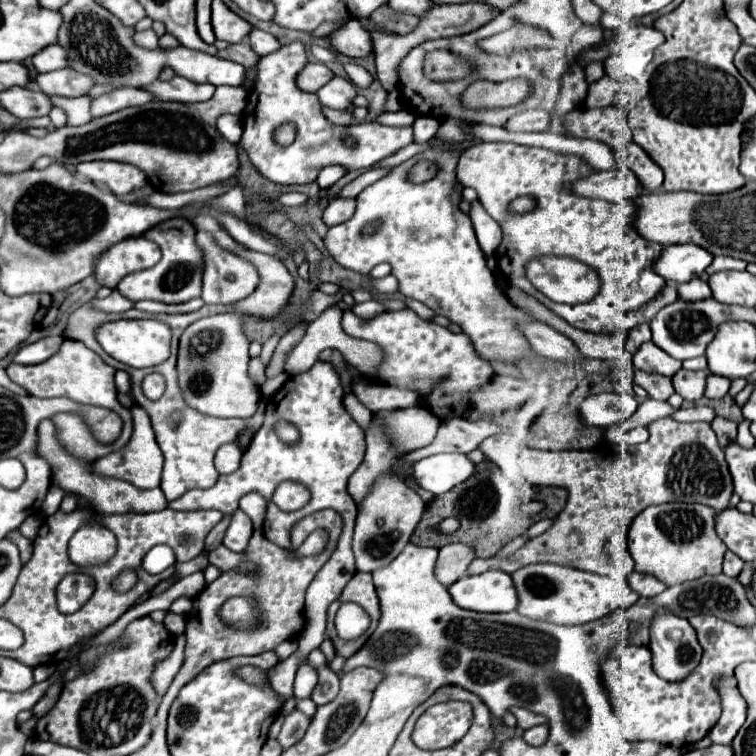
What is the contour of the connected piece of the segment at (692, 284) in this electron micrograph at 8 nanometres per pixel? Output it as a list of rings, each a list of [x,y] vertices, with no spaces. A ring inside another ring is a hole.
[[[700,277],[688,281],[688,283],[680,283],[678,285],[678,295],[680,299],[686,299],[686,301],[696,301],[696,299],[706,299],[710,297],[710,287],[706,281],[702,281]]]

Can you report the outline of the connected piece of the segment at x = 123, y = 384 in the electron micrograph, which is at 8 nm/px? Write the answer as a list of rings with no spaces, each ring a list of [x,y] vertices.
[[[116,371],[114,383],[116,383],[118,393],[130,393],[130,377],[126,371]]]

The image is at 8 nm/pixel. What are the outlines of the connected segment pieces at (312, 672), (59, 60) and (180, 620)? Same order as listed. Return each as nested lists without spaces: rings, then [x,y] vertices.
[[[304,659],[302,665],[298,665],[298,673],[296,673],[296,681],[294,681],[294,697],[296,699],[310,697],[316,683],[318,683],[318,671],[310,665],[308,659]]]
[[[50,45],[32,57],[32,65],[36,67],[38,73],[66,69],[68,67],[68,55],[64,55],[64,47]]]
[[[168,613],[166,619],[164,619],[164,625],[172,635],[182,635],[184,633],[184,617],[180,617],[180,615]]]

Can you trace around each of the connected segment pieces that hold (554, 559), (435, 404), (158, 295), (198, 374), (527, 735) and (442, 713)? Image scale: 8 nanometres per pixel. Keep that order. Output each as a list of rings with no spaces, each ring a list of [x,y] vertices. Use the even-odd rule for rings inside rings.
[[[656,419],[646,429],[650,433],[646,443],[608,451],[540,451],[526,447],[520,453],[524,473],[546,473],[546,485],[564,487],[568,491],[566,509],[546,533],[530,539],[518,553],[506,559],[474,559],[468,573],[478,575],[488,569],[514,573],[532,563],[556,563],[606,575],[610,571],[610,559],[604,553],[606,541],[616,529],[628,531],[632,519],[646,507],[684,501],[716,507],[716,511],[728,509],[734,493],[732,475],[726,471],[724,451],[718,447],[710,423]],[[552,475],[558,477],[554,479],[558,483],[552,483]]]
[[[412,309],[386,311],[370,321],[358,319],[352,311],[344,311],[342,329],[352,337],[378,343],[384,349],[380,379],[388,385],[416,391],[424,399],[424,405],[440,419],[462,417],[470,407],[466,395],[494,377],[492,365],[486,359],[476,357],[468,335],[456,335],[432,321],[422,321]]]
[[[176,217],[168,219],[164,223],[158,223],[156,227],[148,229],[142,233],[142,237],[154,241],[162,249],[162,259],[150,269],[144,271],[134,271],[126,275],[118,283],[118,291],[132,299],[134,303],[140,299],[152,299],[152,301],[162,301],[162,303],[184,303],[194,297],[200,297],[202,291],[202,273],[204,273],[204,255],[196,243],[196,229],[192,221]]]
[[[226,313],[202,319],[198,335],[198,321],[186,327],[180,337],[180,353],[178,353],[178,383],[184,393],[184,399],[190,407],[196,407],[204,415],[212,417],[252,417],[258,411],[262,393],[258,383],[248,375],[248,345],[250,339],[242,331],[242,313]]]
[[[536,725],[536,727],[528,729],[528,731],[524,731],[522,739],[526,743],[530,743],[530,745],[544,745],[546,739],[548,739],[548,729],[550,729],[548,725]]]
[[[460,701],[438,703],[416,721],[412,739],[420,749],[444,749],[460,741],[472,725],[472,706],[466,710]]]

